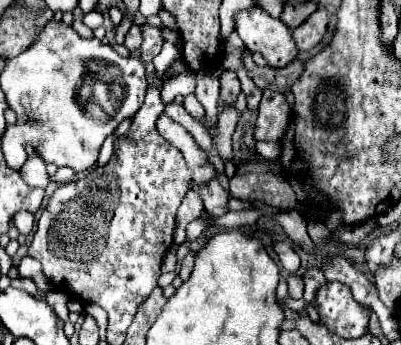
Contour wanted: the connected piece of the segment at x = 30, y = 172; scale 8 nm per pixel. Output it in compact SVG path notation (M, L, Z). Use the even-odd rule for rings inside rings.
M31 155L25 165L19 169L21 177L27 181L27 185L33 185L33 187L41 187L45 189L47 183L49 183L49 175L45 171L45 163L41 161L41 157L37 155Z

